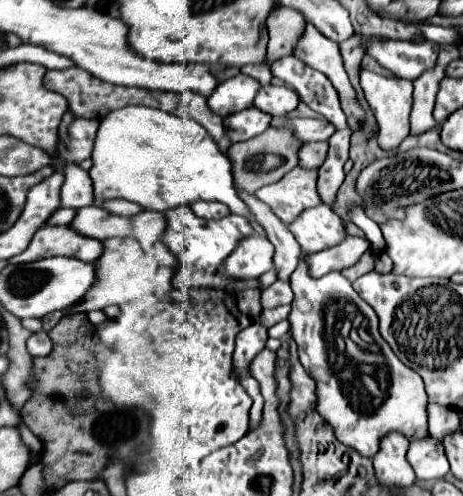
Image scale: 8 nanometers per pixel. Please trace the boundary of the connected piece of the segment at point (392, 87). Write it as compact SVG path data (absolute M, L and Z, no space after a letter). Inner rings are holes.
M361 70L361 88L365 92L365 98L375 112L377 124L379 124L379 146L383 150L395 150L399 144L409 136L409 112L411 112L411 94L413 94L413 84L409 80L401 78L387 78L379 76L369 70Z

